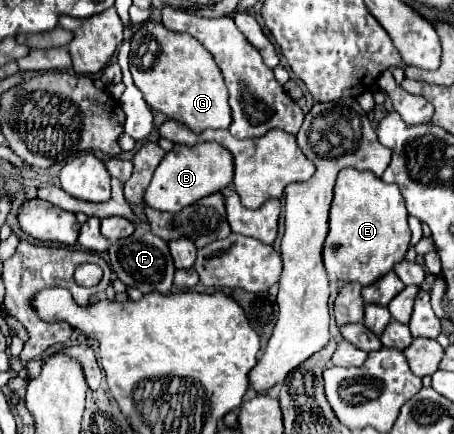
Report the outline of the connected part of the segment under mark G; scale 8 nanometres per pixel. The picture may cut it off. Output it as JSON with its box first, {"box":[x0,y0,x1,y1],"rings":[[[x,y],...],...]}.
{"box":[130,20,232,134],"rings":[[[156,20],[136,26],[130,50],[130,72],[150,108],[178,120],[194,134],[200,134],[206,128],[226,130],[232,124],[228,88],[222,70],[196,38],[170,32]]]}

